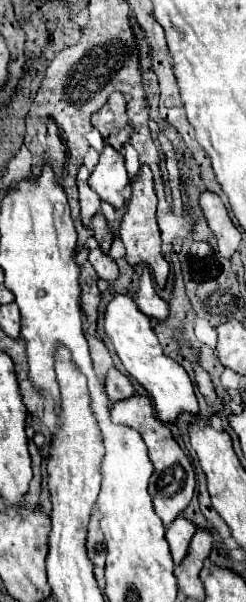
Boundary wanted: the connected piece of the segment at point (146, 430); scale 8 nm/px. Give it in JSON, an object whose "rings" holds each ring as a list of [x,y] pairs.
{"rings":[[[135,395],[127,401],[115,403],[111,409],[111,421],[117,425],[137,429],[141,433],[141,437],[149,449],[149,457],[155,465],[155,471],[149,479],[149,495],[153,497],[157,515],[163,519],[165,525],[169,525],[179,513],[183,513],[183,509],[189,505],[193,491],[195,491],[195,475],[193,475],[193,467],[191,467],[187,455],[181,451],[181,447],[173,439],[169,427],[157,419],[157,415],[151,407],[151,401],[147,397]]]}

